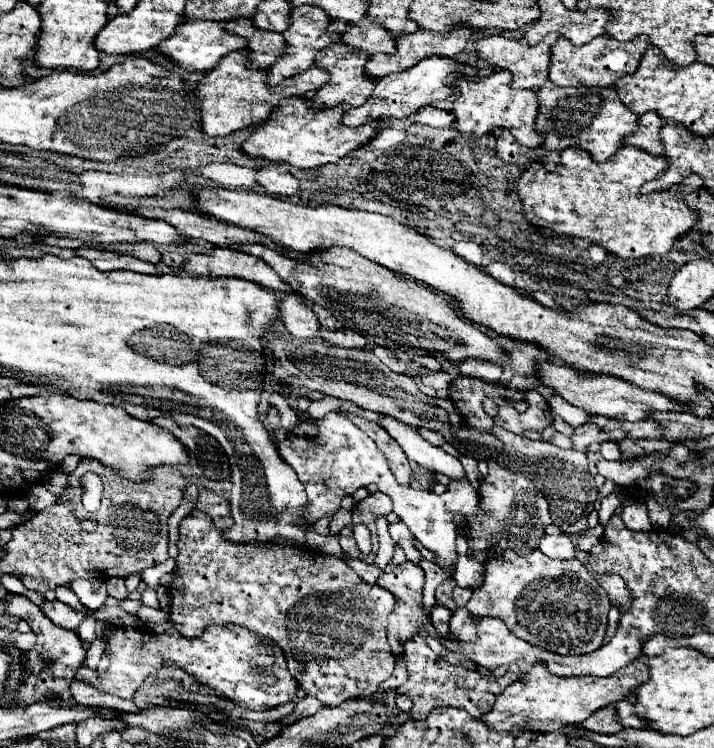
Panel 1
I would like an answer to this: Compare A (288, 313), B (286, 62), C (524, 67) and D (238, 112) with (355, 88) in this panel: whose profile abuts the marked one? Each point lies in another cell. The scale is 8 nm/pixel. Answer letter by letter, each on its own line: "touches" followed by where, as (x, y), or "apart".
A: apart
B: touches (322, 49)
C: apart
D: touches (324, 83)

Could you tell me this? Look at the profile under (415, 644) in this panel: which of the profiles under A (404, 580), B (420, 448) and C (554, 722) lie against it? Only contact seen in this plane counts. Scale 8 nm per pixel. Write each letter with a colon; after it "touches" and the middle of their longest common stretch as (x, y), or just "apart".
A: touches (405, 643)
B: apart
C: touches (497, 696)

